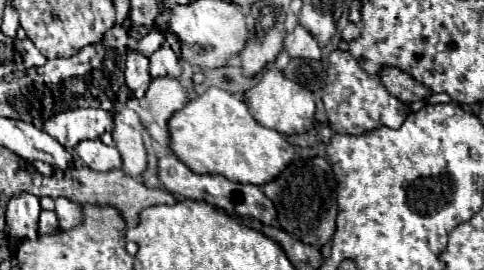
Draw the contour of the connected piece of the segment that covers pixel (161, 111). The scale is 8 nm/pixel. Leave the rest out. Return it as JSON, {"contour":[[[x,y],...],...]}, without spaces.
{"contour":[[[158,77],[152,79],[146,95],[134,103],[134,111],[140,115],[142,125],[148,133],[164,147],[168,147],[168,129],[166,123],[174,111],[182,109],[188,101],[188,91],[180,85],[178,79]]]}

